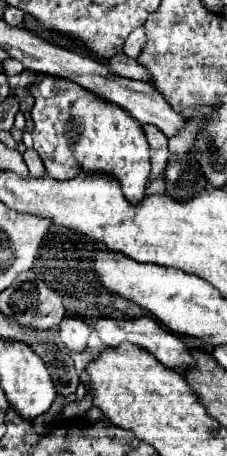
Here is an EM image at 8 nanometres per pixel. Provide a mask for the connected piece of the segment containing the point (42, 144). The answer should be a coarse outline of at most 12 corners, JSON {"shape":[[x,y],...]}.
{"shape":[[35,73],[33,149],[55,179],[105,171],[139,203],[149,143],[125,109]]}

